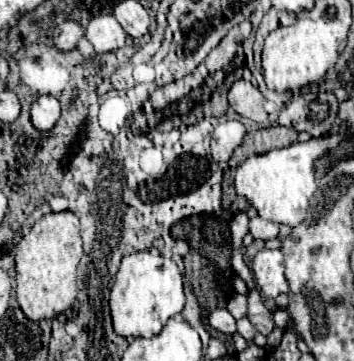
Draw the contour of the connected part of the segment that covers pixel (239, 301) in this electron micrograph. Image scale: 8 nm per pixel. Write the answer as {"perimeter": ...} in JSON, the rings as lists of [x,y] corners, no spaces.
{"perimeter":[[[233,295],[227,303],[227,309],[229,313],[235,317],[235,319],[241,319],[247,315],[247,297],[245,295]]]}

